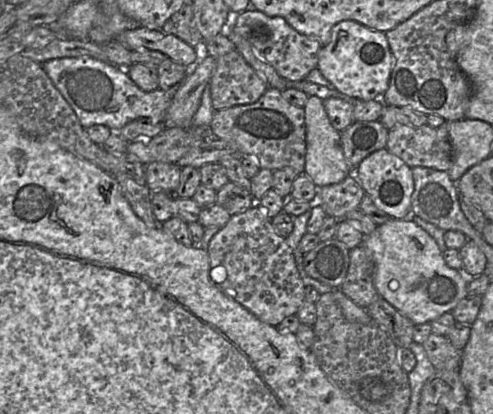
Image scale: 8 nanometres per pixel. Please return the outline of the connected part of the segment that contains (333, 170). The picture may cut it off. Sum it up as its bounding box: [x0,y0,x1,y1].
[303,96,351,187]

